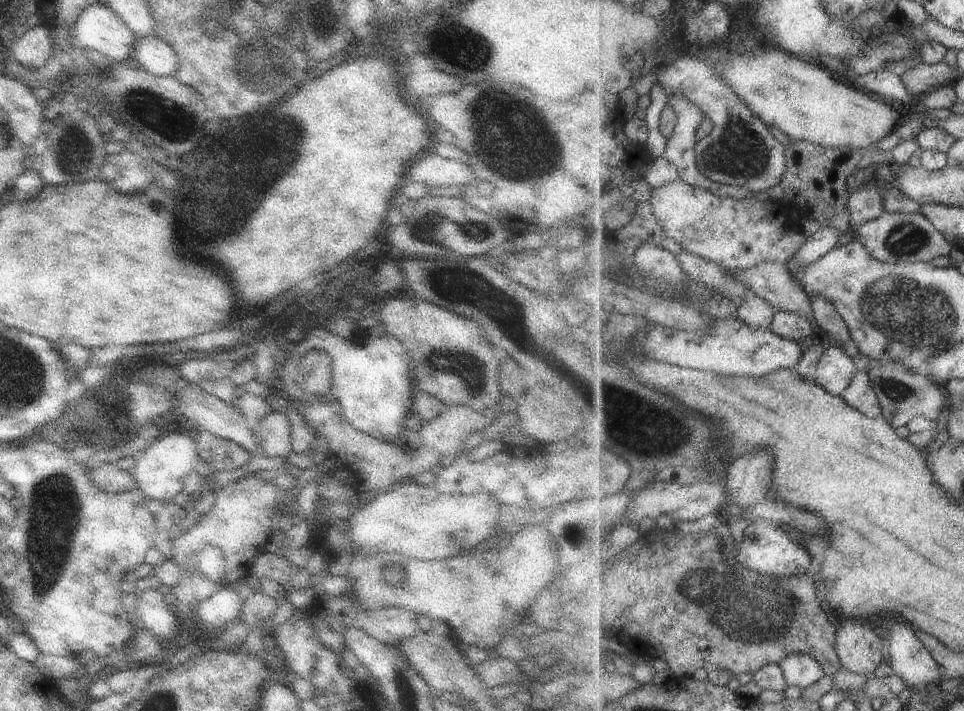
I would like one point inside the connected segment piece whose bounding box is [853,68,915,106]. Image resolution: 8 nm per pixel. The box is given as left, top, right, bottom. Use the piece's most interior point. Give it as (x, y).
(888, 85)

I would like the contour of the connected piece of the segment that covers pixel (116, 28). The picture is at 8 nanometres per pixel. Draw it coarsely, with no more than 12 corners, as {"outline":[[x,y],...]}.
{"outline":[[106,4],[82,10],[72,45],[134,62],[136,34]]}

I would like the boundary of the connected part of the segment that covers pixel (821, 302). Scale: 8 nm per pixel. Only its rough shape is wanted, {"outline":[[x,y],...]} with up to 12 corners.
{"outline":[[826,296],[813,299],[819,325],[841,343],[853,339],[841,311]]}

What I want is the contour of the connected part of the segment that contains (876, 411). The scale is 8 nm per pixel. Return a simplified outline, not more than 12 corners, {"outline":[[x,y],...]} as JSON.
{"outline":[[868,364],[844,392],[844,400],[866,416],[883,416]]}

